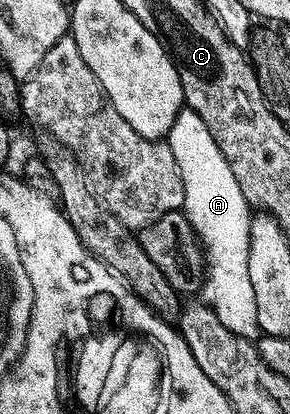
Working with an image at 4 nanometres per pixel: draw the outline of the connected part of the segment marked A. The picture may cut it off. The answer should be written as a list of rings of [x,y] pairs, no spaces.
[[[183,109],[178,112],[176,121],[170,127],[168,142],[172,149],[172,157],[176,157],[176,165],[180,169],[180,177],[184,181],[184,213],[194,226],[202,246],[206,252],[206,281],[202,285],[200,299],[211,307],[220,317],[224,325],[228,325],[232,333],[251,341],[261,336],[262,326],[256,321],[256,293],[252,289],[252,277],[248,277],[248,249],[250,248],[250,220],[252,207],[246,202],[240,189],[240,181],[236,181],[236,173],[224,161],[224,153],[216,145],[212,133],[208,133],[208,125],[200,121],[195,111]]]

